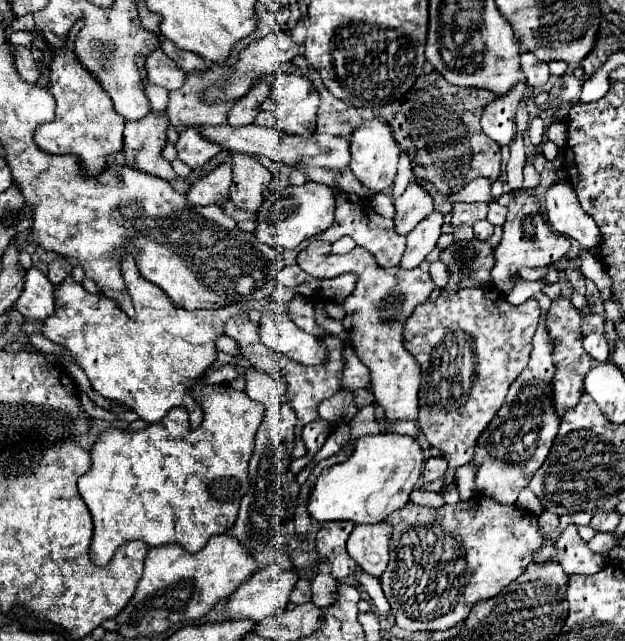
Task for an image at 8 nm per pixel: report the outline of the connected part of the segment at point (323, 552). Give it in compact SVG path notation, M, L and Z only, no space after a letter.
M327 521L317 531L317 555L319 559L327 559L327 563L331 565L331 575L337 581L357 571L357 563L349 557L345 549L345 541L353 527L353 521Z

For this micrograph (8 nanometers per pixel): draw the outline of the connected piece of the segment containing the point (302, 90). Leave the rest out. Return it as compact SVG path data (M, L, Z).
M283 73L277 77L273 83L271 99L275 101L275 129L287 135L305 135L311 137L315 133L315 115L317 115L317 105L319 105L319 95L315 93L313 85L309 83L307 77L297 77L291 73Z

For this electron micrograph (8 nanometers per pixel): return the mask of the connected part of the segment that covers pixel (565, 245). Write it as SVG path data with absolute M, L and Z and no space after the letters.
M523 191L515 201L509 203L509 215L507 221L503 225L503 239L499 243L499 247L495 249L495 267L491 271L493 283L497 289L501 289L505 295L521 281L519 271L523 267L531 267L531 269L539 269L539 267L547 267L555 261L559 261L567 251L569 251L569 239L557 233L551 233L551 229L547 227L545 219L541 215L535 215L539 211L539 201L533 193Z

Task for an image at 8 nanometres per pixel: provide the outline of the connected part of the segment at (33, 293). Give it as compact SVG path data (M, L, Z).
M35 267L27 269L25 285L19 299L13 303L13 309L29 319L45 319L55 311L53 283Z

